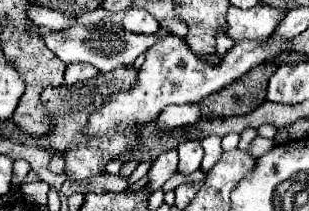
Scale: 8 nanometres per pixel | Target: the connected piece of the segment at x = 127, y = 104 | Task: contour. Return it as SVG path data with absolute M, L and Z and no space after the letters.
M167 35L159 39L147 53L145 63L139 69L139 79L133 89L117 93L115 97L109 97L107 103L103 103L101 109L97 109L87 125L89 139L85 143L73 145L65 153L67 161L67 177L69 179L89 179L93 175L99 175L105 171L105 163L115 159L117 155L133 149L135 145L135 133L139 125L151 123L159 111L163 111L167 105L183 105L183 103L197 103L203 97L227 87L231 81L253 69L255 65L261 65L265 59L273 59L285 49L287 41L269 37L267 41L237 41L235 47L217 63L211 65L203 59L199 59L183 39L177 35Z

